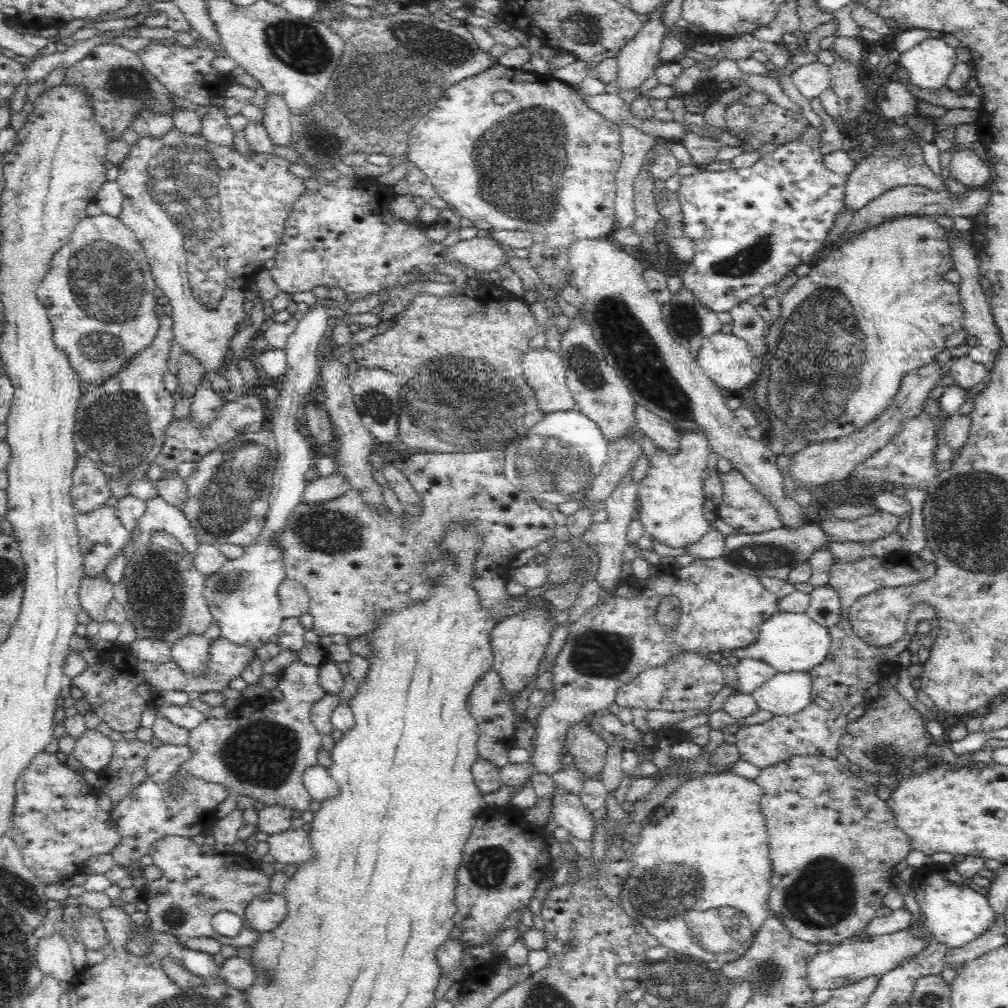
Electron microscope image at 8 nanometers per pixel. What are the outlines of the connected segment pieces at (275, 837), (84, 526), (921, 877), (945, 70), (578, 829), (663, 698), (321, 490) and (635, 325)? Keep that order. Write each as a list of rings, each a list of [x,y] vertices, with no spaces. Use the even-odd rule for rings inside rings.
[[[286,830],[270,835],[267,840],[269,853],[277,862],[288,866],[308,865],[314,858],[313,846],[309,834],[304,830]]]
[[[102,505],[90,514],[77,513],[78,546],[82,553],[85,576],[96,578],[131,538],[123,527],[115,507]]]
[[[916,869],[909,886],[915,892],[928,934],[932,934],[933,942],[941,942],[948,949],[966,946],[996,924],[996,913],[990,908],[986,895],[974,891],[968,884],[960,886],[948,881],[939,870]]]
[[[930,37],[902,52],[899,62],[906,68],[913,84],[932,90],[946,84],[949,72],[956,64],[954,49],[942,38]]]
[[[557,786],[551,802],[551,816],[554,817],[556,825],[568,831],[570,837],[584,840],[592,847],[595,822],[592,814],[580,801],[580,797]]]
[[[678,653],[665,665],[644,670],[631,680],[615,698],[620,708],[639,708],[640,710],[664,710],[686,712],[696,710],[698,715],[711,706],[713,698],[725,687],[723,667],[718,662],[701,654]]]
[[[335,471],[329,476],[318,478],[316,481],[306,482],[301,502],[320,504],[320,502],[326,502],[326,500],[334,500],[340,495],[346,494],[350,489],[346,478]]]
[[[608,237],[580,239],[570,246],[569,262],[571,279],[568,284],[579,290],[578,294],[582,299],[584,318],[594,333],[596,343],[602,348],[605,361],[628,387],[635,402],[656,416],[663,418],[668,424],[673,423],[674,429],[701,433],[708,441],[710,452],[730,460],[733,468],[738,470],[749,484],[754,485],[754,488],[774,505],[774,509],[781,514],[782,527],[799,529],[811,523],[807,518],[804,518],[801,506],[785,492],[784,478],[776,466],[777,455],[768,449],[766,440],[762,439],[760,444],[754,444],[755,440],[748,435],[747,428],[736,419],[734,411],[726,406],[728,394],[702,372],[690,351],[672,339],[671,333],[663,321],[661,304],[644,281],[643,274],[646,268],[638,260],[638,255],[633,255]]]

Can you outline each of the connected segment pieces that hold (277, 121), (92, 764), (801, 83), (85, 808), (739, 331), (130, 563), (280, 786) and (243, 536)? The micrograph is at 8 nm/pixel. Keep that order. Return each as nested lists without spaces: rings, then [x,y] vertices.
[[[266,97],[266,107],[263,109],[264,116],[262,123],[267,130],[273,146],[287,146],[290,144],[291,124],[289,118],[291,112],[287,108],[283,98]]]
[[[87,729],[76,744],[71,754],[77,759],[77,764],[88,771],[102,773],[112,761],[114,742],[96,729]]]
[[[819,61],[804,64],[797,68],[791,78],[804,98],[816,98],[831,86],[831,72],[828,65]]]
[[[59,752],[48,754],[39,753],[31,761],[15,782],[15,803],[10,823],[11,831],[8,835],[20,849],[24,864],[38,877],[43,884],[59,884],[71,877],[89,858],[98,854],[111,853],[121,841],[121,835],[116,827],[108,826],[111,819],[109,812],[104,812],[96,803],[100,791],[90,787],[82,774],[74,772],[73,768],[63,763]]]
[[[747,300],[739,302],[733,310],[732,314],[733,323],[732,331],[737,338],[744,339],[751,347],[750,350],[754,353],[752,362],[754,374],[760,372],[761,360],[765,355],[766,349],[766,329],[767,324],[764,322],[762,316],[757,313]]]
[[[150,544],[148,550],[136,550],[127,561],[120,582],[114,584],[113,598],[123,605],[127,620],[136,628],[135,640],[153,638],[172,647],[186,636],[206,633],[213,618],[203,597],[205,576],[184,556]]]
[[[298,656],[279,676],[276,688],[282,691],[282,698],[242,700],[234,704],[227,718],[205,719],[194,731],[189,732],[187,746],[193,752],[193,757],[185,763],[184,771],[205,779],[206,782],[218,783],[238,794],[250,796],[252,800],[261,801],[265,805],[282,806],[292,812],[308,811],[313,798],[306,791],[304,774],[317,766],[317,754],[321,749],[323,737],[312,725],[310,714],[313,707],[328,696],[318,683],[318,668],[319,666],[310,666],[309,663],[302,662],[302,658]]]
[[[270,430],[254,431],[250,436],[238,435],[234,441],[219,446],[196,463],[195,470],[186,480],[187,498],[182,506],[184,517],[190,521],[198,541],[219,546],[228,543],[245,547],[254,542],[263,527],[269,509],[269,495],[272,490],[273,476],[278,460],[275,434]]]

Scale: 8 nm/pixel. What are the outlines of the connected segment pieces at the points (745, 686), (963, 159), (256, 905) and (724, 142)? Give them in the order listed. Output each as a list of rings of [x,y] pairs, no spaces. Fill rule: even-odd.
[[[752,657],[740,659],[734,669],[738,676],[738,694],[752,694],[756,688],[760,688],[777,674],[772,665]]]
[[[970,148],[952,154],[950,176],[968,189],[985,188],[993,179],[992,168],[986,165]]]
[[[271,891],[254,897],[245,908],[244,918],[258,933],[274,930],[286,916],[287,902],[284,895]]]
[[[686,132],[686,136],[680,141],[688,150],[694,166],[706,169],[709,164],[716,161],[716,153],[724,146],[741,146],[743,142],[736,136],[724,136],[724,138],[704,138],[695,132]]]

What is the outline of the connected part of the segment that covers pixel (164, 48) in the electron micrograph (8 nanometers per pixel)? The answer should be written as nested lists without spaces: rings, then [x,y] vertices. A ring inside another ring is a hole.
[[[201,38],[195,40],[189,47],[176,42],[169,46],[160,42],[151,43],[146,47],[140,47],[136,54],[141,59],[142,65],[153,74],[154,78],[177,97],[186,98],[198,106],[210,106],[210,96],[222,96],[225,87],[230,84],[230,75],[216,71],[210,67],[210,62],[221,54],[217,54],[209,44]]]

